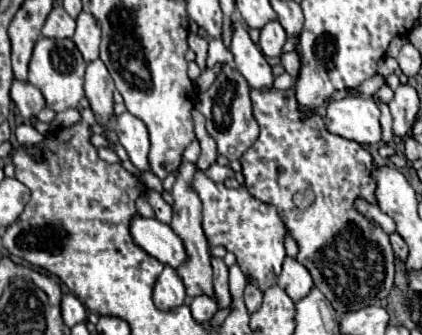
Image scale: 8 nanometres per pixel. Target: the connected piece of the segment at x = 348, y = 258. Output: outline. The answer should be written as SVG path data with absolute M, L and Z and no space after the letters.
M252 89L250 99L254 117L260 125L260 137L240 157L242 173L246 177L244 187L256 199L278 209L278 215L300 247L298 261L310 271L314 285L326 295L338 315L380 303L388 297L394 285L394 253L388 235L364 215L358 215L354 207L350 207L358 195L374 201L374 183L366 179L366 167L374 163L372 155L362 145L332 135L324 127L324 121L318 113L304 119L302 111L298 111L298 103L294 103L294 89L288 89L288 95L278 89L262 95L262 91Z

